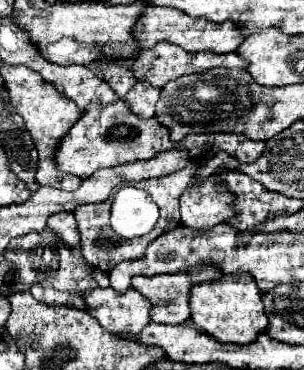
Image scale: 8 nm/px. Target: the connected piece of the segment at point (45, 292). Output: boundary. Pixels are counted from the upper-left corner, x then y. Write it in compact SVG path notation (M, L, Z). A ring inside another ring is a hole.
M34 284L30 288L33 298L45 302L45 304L69 304L69 306L77 306L77 308L85 308L85 300L77 294L65 294L65 292L57 292L55 288L41 288L39 284Z

